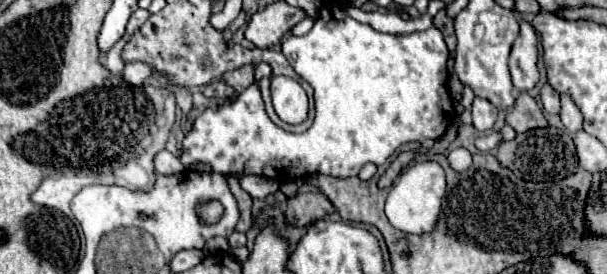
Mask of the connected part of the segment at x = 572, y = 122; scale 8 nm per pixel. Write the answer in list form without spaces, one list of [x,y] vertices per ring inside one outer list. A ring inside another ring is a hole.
[[[561,94],[561,122],[571,132],[577,132],[583,128],[583,116],[569,94]]]

